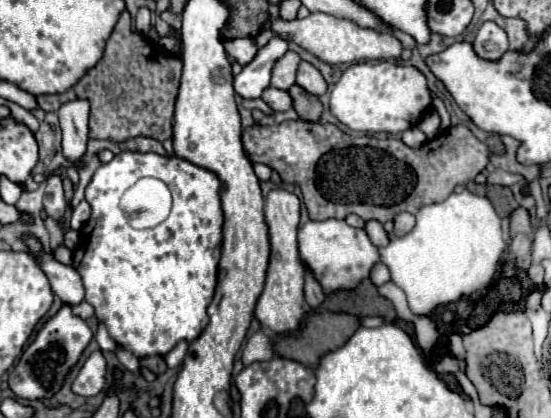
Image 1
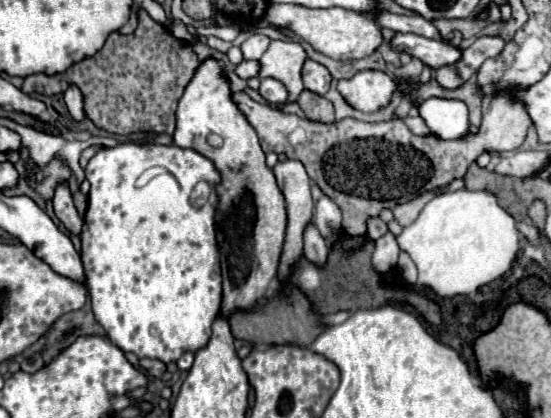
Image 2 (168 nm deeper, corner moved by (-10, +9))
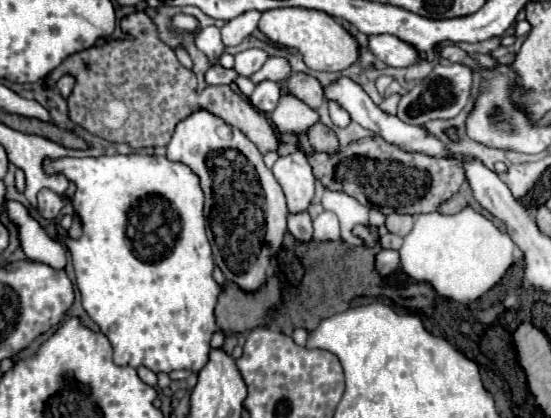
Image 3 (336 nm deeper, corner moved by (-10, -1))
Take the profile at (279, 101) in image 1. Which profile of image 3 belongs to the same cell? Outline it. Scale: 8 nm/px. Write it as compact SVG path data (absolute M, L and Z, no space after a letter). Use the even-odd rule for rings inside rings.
M262 81L262 83L256 85L254 93L250 95L250 103L258 111L262 111L262 113L270 113L278 105L280 95L282 95L282 91L280 91L278 83L274 83L274 81Z

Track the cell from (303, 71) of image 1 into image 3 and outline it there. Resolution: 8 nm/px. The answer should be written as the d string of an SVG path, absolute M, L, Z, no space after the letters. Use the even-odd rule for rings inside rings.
M292 73L282 85L282 93L300 99L310 109L318 109L320 103L324 101L324 91L322 91L320 81L306 73Z

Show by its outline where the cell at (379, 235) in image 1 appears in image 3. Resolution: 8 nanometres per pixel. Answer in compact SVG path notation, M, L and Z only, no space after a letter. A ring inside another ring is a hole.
M382 249L376 255L376 271L380 275L390 275L400 267L400 255L398 251L390 251L390 249Z

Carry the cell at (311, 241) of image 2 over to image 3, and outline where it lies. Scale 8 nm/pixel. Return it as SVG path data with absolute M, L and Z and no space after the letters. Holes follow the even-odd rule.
M308 211L288 213L288 231L300 241L310 241L314 229L312 229L312 219L310 219Z

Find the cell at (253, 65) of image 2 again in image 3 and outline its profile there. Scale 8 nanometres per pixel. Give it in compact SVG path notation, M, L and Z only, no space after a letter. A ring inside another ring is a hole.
M210 67L204 73L204 81L206 85L230 85L236 79L236 71L234 69L224 69L224 67Z

